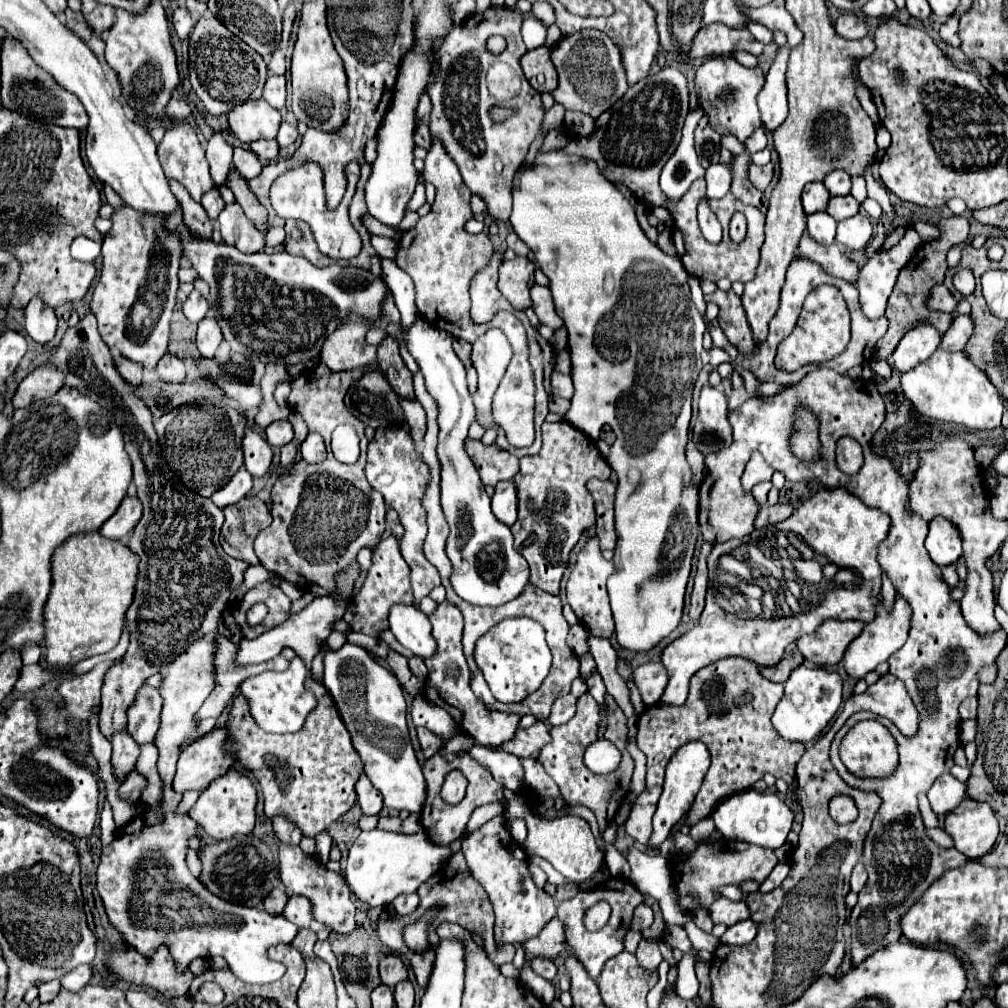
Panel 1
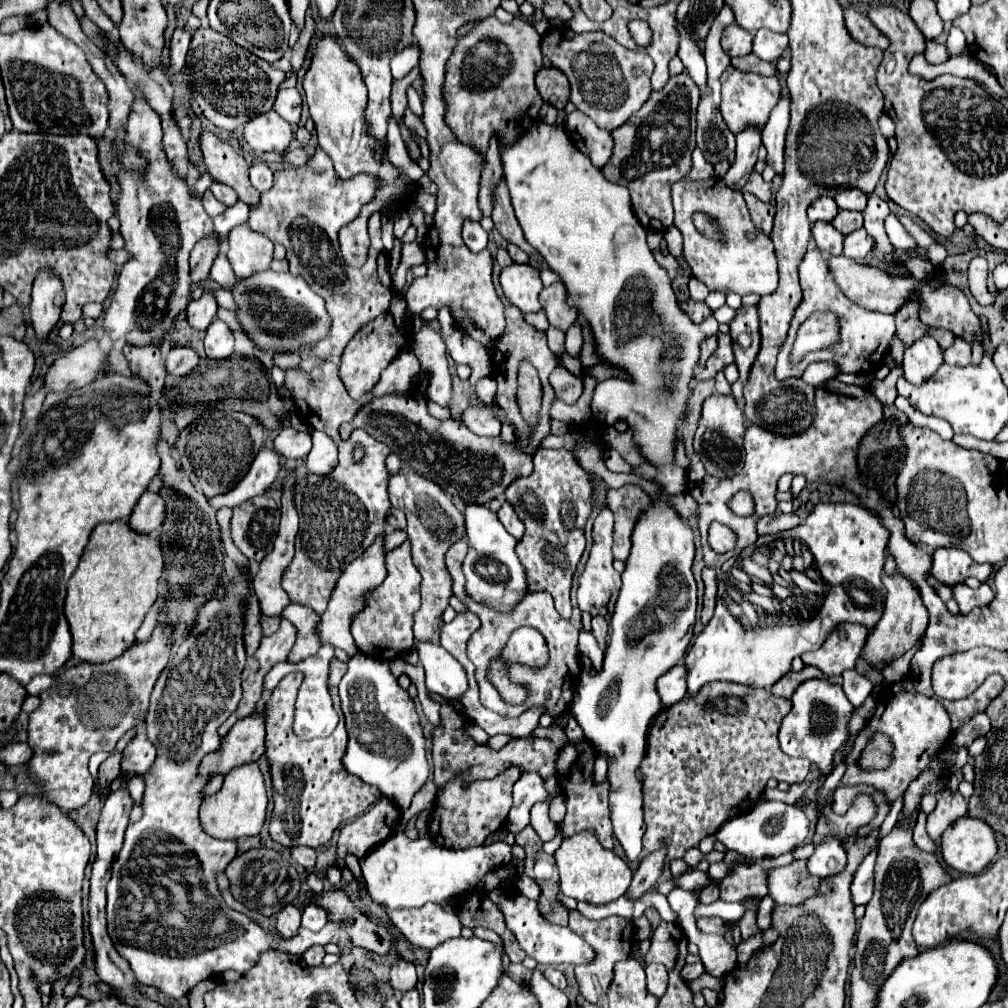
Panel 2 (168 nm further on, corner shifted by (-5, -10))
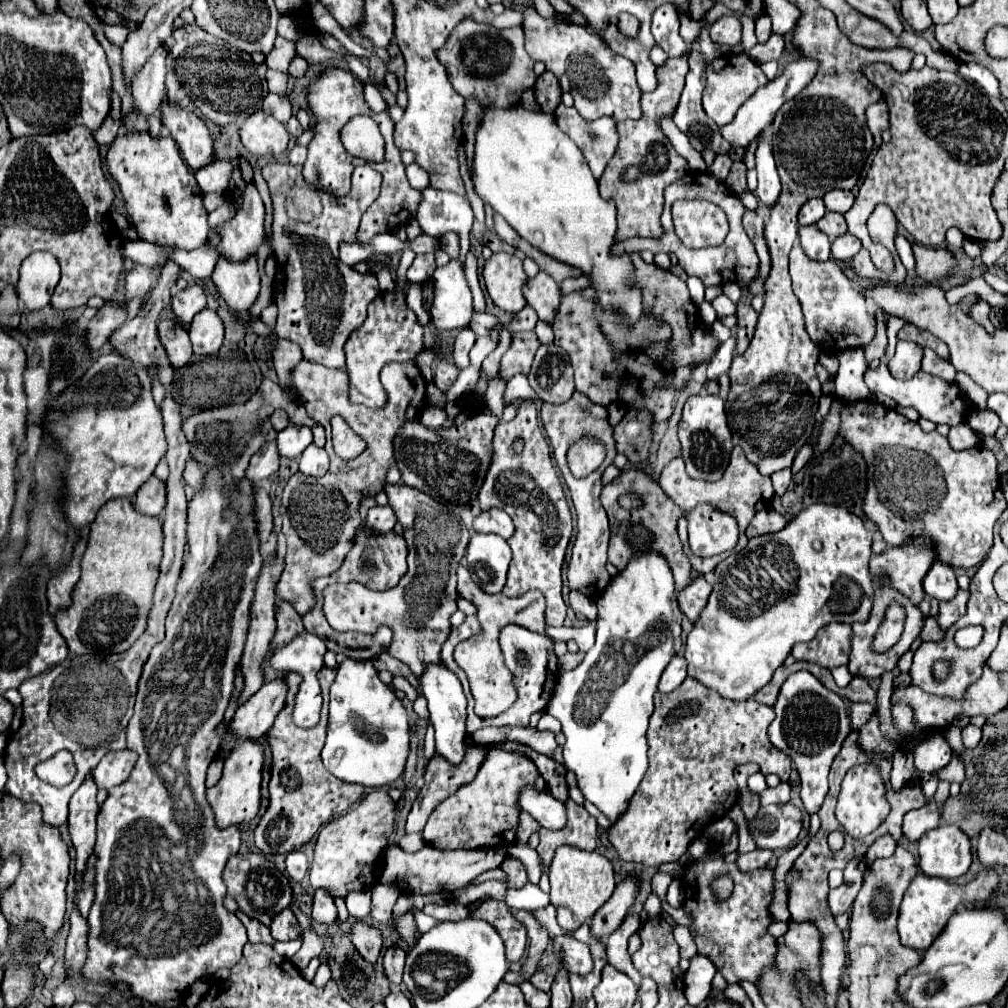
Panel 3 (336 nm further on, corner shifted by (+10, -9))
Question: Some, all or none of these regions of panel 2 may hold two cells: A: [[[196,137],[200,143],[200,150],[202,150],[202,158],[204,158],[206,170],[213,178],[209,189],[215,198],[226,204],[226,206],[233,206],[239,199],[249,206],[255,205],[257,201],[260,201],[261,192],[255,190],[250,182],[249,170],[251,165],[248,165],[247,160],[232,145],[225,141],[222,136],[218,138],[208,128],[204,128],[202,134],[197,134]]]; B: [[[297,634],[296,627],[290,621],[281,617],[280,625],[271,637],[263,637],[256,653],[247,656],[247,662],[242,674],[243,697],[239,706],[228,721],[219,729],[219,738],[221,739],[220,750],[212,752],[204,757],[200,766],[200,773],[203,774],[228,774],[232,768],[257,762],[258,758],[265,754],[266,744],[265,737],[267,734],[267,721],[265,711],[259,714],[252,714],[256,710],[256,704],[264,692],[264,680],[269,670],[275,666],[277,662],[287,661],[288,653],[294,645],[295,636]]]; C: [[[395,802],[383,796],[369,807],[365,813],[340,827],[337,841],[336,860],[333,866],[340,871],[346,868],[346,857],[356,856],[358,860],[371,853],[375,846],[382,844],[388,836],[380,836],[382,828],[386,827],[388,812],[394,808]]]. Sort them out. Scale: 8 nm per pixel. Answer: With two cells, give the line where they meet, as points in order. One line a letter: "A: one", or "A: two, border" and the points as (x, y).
A: two, border (213, 181), (217, 180), (229, 185), (237, 193), (238, 199)
B: two, border (251, 715), (242, 717), (221, 739)
C: one

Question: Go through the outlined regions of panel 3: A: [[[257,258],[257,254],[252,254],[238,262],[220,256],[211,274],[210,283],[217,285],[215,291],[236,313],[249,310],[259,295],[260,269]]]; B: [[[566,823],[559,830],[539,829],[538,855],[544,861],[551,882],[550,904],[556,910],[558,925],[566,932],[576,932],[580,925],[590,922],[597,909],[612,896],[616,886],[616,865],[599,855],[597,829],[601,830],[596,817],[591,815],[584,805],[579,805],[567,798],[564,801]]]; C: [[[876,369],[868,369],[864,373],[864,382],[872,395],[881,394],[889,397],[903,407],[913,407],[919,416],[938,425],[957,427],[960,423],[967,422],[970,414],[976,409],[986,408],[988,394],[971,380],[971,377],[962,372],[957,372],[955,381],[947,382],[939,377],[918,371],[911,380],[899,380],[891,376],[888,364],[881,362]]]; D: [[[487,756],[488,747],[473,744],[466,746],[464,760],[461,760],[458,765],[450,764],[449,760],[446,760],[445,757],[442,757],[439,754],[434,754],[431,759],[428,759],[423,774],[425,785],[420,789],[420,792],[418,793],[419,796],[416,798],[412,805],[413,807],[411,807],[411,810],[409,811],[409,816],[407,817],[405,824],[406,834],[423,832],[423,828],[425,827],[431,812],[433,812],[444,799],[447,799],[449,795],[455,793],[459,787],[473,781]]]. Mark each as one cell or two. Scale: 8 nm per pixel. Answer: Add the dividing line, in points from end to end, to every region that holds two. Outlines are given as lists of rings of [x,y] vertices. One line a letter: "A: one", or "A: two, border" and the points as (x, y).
A: one
B: two, border (597, 849), (584, 850), (573, 844), (562, 844), (554, 852), (546, 869)
C: two, border (956, 380), (960, 390), (977, 408)
D: one

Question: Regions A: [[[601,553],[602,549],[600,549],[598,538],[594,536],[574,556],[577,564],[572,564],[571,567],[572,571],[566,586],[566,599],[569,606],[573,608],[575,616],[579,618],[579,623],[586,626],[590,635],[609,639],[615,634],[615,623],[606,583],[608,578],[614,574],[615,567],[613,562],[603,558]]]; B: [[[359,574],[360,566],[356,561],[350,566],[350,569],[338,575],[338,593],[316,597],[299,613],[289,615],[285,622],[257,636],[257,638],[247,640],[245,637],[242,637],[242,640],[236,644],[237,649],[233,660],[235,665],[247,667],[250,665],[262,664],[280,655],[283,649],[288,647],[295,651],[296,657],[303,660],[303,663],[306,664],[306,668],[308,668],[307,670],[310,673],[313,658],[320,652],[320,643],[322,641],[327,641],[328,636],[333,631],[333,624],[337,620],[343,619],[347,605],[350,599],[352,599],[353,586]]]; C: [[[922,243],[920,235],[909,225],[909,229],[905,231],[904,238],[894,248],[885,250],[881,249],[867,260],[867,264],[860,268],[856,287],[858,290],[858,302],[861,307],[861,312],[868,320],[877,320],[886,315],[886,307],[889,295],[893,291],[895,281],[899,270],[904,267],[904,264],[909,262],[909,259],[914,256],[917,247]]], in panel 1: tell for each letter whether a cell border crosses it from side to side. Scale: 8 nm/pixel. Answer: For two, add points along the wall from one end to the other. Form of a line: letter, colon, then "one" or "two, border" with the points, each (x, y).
A: one
B: one
C: one

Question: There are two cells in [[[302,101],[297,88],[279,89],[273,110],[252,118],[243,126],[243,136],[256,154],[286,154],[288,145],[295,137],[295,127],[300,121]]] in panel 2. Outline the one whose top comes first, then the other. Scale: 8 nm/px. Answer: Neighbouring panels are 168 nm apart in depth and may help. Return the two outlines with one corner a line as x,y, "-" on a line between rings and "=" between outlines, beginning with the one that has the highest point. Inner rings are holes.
297,88
279,89
273,109
290,125
296,127
302,114
302,101
303,98
301,98
=
275,110
252,118
241,129
246,142
256,154
264,152
282,152
286,154
288,145
295,137
295,127

